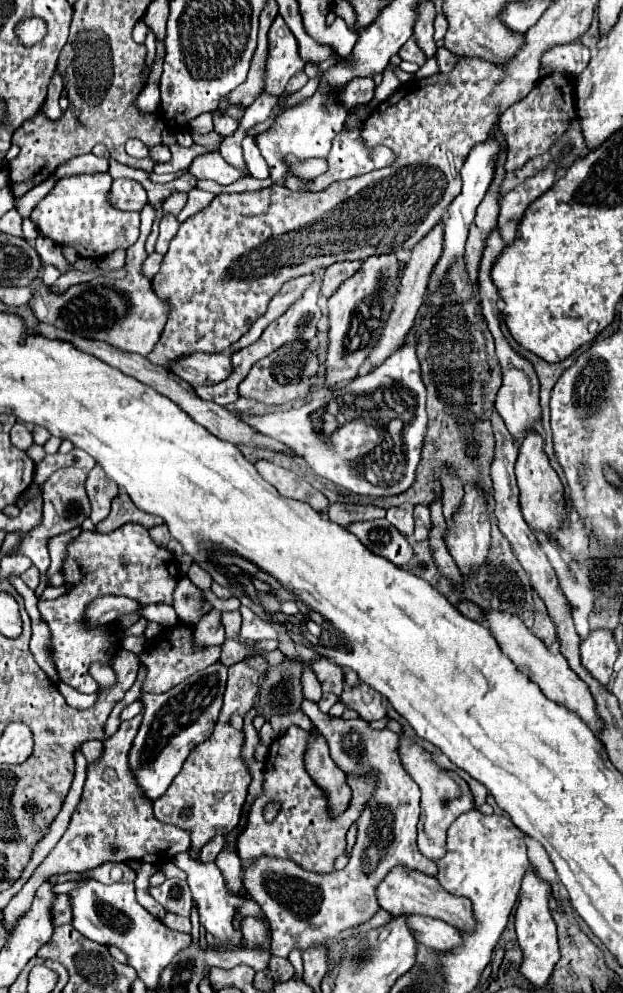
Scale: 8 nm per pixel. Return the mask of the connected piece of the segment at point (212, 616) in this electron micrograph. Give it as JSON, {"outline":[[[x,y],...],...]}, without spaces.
{"outline":[[[211,610],[209,614],[205,614],[197,626],[193,628],[193,640],[197,648],[207,648],[207,646],[219,646],[221,642],[225,642],[225,632],[221,626],[221,612],[219,610]]]}

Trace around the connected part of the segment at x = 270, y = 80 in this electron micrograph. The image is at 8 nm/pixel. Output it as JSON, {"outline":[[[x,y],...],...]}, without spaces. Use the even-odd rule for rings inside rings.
{"outline":[[[281,16],[275,18],[269,30],[269,58],[265,72],[265,90],[271,94],[283,94],[289,78],[305,68],[297,52],[297,40]]]}

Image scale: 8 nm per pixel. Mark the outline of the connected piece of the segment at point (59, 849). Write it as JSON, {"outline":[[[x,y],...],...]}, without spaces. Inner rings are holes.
{"outline":[[[141,714],[121,722],[119,730],[105,740],[103,756],[87,766],[87,782],[83,788],[81,802],[71,816],[69,828],[57,846],[49,852],[49,856],[37,866],[33,876],[23,884],[23,888],[11,898],[11,902],[3,908],[3,922],[1,926],[7,928],[15,924],[33,902],[35,890],[53,874],[67,874],[67,872],[85,872],[97,868],[105,862],[125,862],[125,860],[139,860],[151,862],[155,866],[165,864],[175,858],[175,854],[189,850],[189,832],[181,830],[171,824],[163,824],[153,816],[153,802],[147,800],[139,786],[135,784],[129,766],[127,754],[141,724]],[[113,848],[117,848],[113,852]]]}

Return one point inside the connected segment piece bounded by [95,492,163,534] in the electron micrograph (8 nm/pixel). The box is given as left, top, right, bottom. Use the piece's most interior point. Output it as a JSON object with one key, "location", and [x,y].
{"location":[123,510]}

